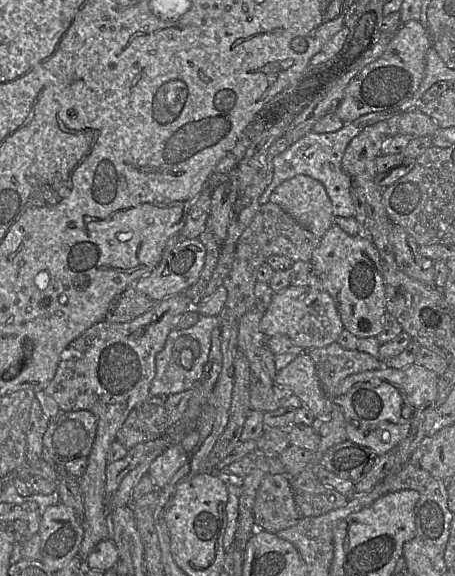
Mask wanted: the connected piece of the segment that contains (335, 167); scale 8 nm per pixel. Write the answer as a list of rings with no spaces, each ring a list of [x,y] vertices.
[[[400,108],[394,111],[373,112],[344,124],[343,127],[336,132],[317,134],[310,131],[274,158],[272,181],[259,197],[259,204],[263,205],[267,203],[275,188],[284,181],[292,179],[297,175],[305,175],[323,184],[331,201],[334,217],[355,217],[355,206],[351,197],[352,179],[342,169],[342,159],[346,148],[353,138],[359,135],[364,128],[379,121],[389,121],[399,113],[402,113]]]

